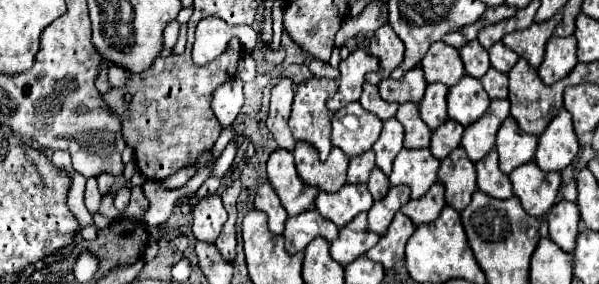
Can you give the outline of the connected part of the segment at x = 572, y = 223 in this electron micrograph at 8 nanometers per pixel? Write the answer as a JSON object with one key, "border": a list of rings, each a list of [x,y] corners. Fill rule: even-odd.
{"border":[[[561,200],[557,202],[549,214],[547,214],[547,224],[549,224],[549,238],[563,250],[563,252],[573,252],[575,248],[575,238],[579,234],[579,210],[575,202]]]}

